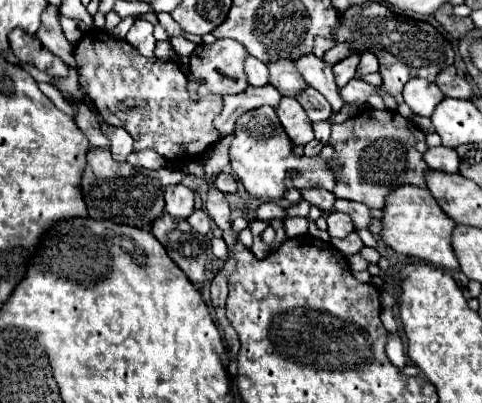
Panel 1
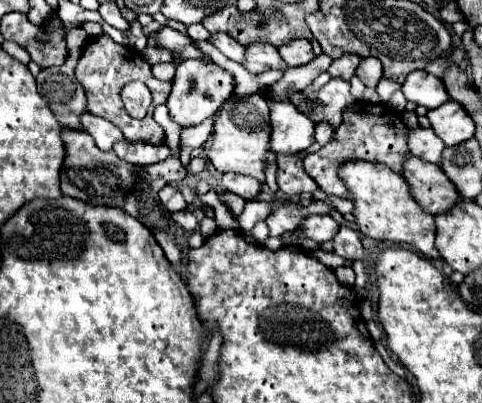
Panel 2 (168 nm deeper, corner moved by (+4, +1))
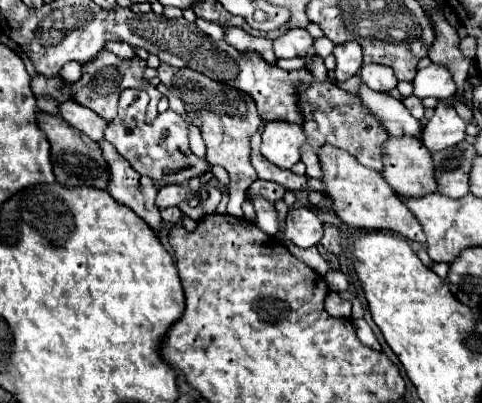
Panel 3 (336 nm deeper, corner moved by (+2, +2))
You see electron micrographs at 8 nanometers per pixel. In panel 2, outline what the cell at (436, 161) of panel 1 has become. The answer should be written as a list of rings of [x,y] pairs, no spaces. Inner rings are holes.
[[[417,128],[417,130],[409,130],[409,150],[413,156],[419,156],[433,164],[439,164],[445,144],[431,130]]]

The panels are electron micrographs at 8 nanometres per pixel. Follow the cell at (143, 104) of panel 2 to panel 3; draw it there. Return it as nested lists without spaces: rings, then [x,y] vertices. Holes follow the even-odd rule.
[[[127,89],[119,95],[117,117],[107,125],[105,139],[131,163],[139,175],[147,175],[161,183],[187,183],[191,177],[201,177],[209,163],[199,159],[189,149],[189,127],[181,115],[167,109],[159,113],[151,123],[145,121],[149,97],[145,91]]]

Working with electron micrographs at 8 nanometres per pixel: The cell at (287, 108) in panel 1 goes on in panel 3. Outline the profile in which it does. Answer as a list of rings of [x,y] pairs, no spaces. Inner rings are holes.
[[[271,121],[261,133],[261,153],[281,169],[291,169],[299,161],[299,149],[305,143],[303,127],[295,123]]]

